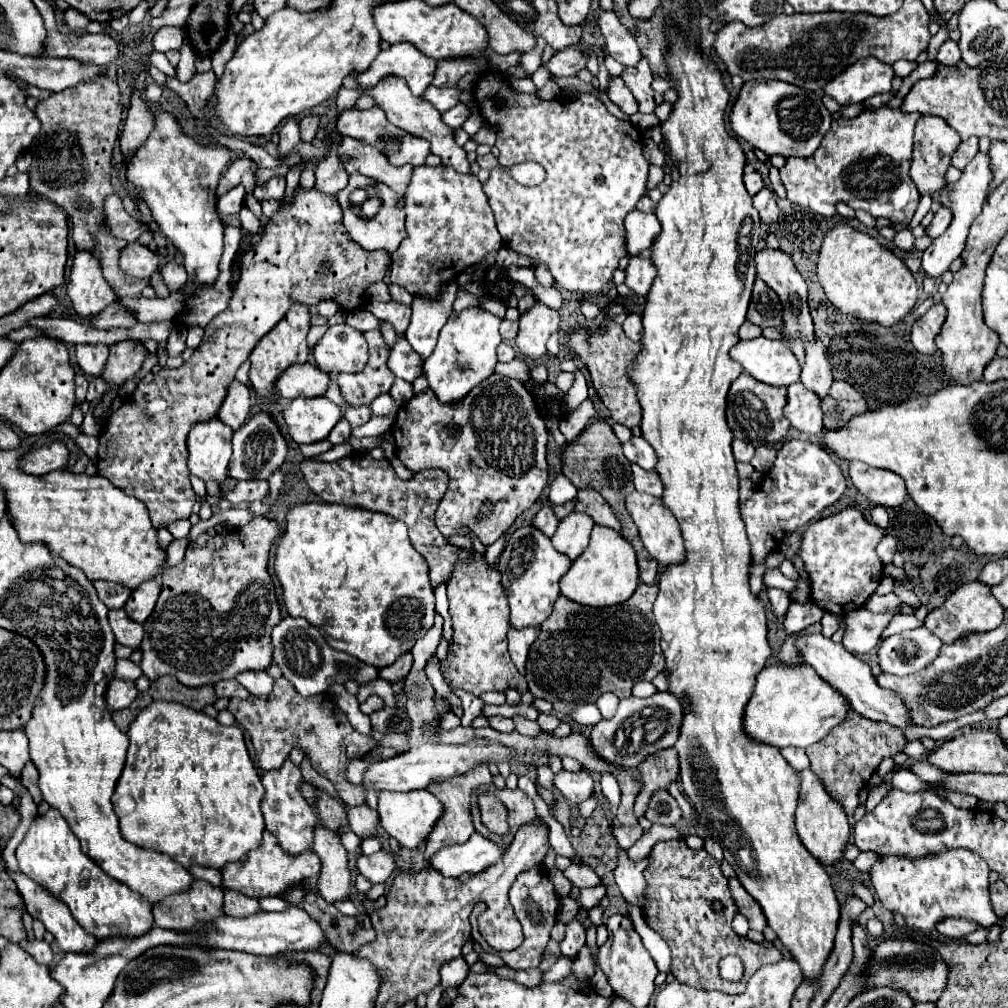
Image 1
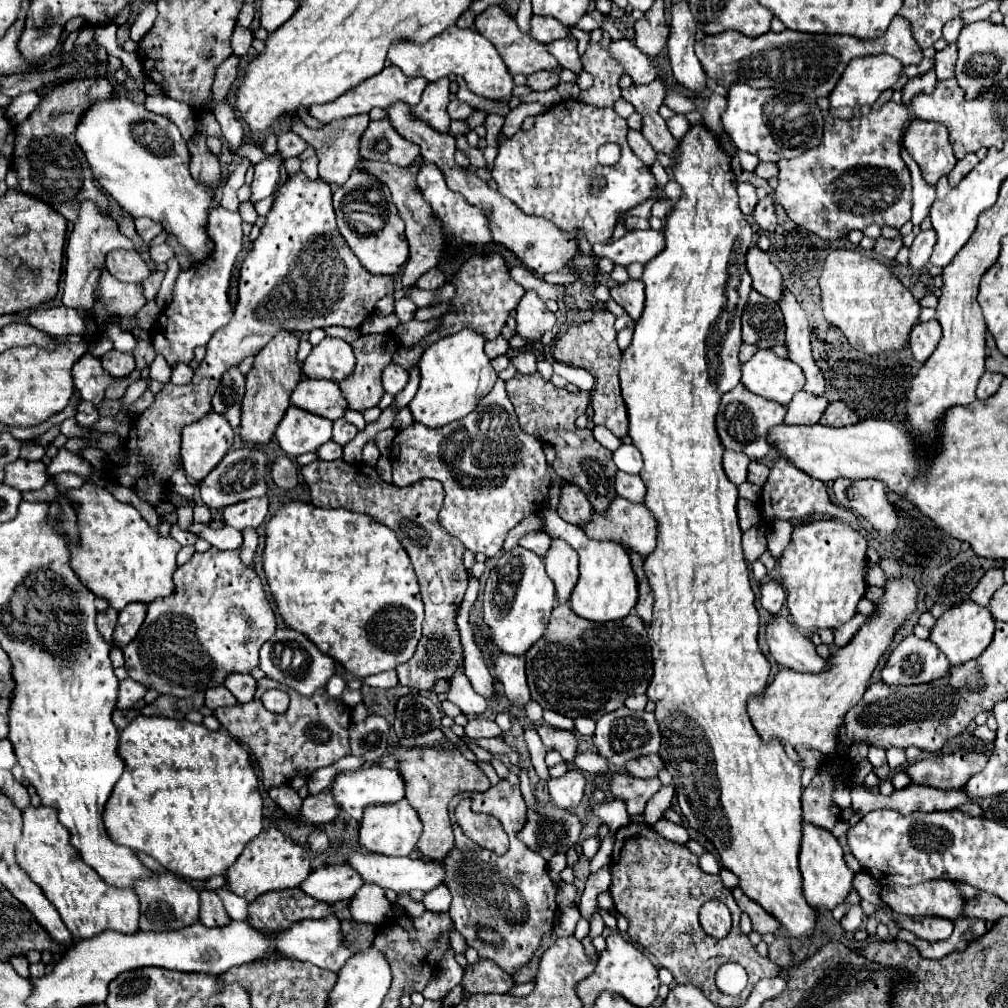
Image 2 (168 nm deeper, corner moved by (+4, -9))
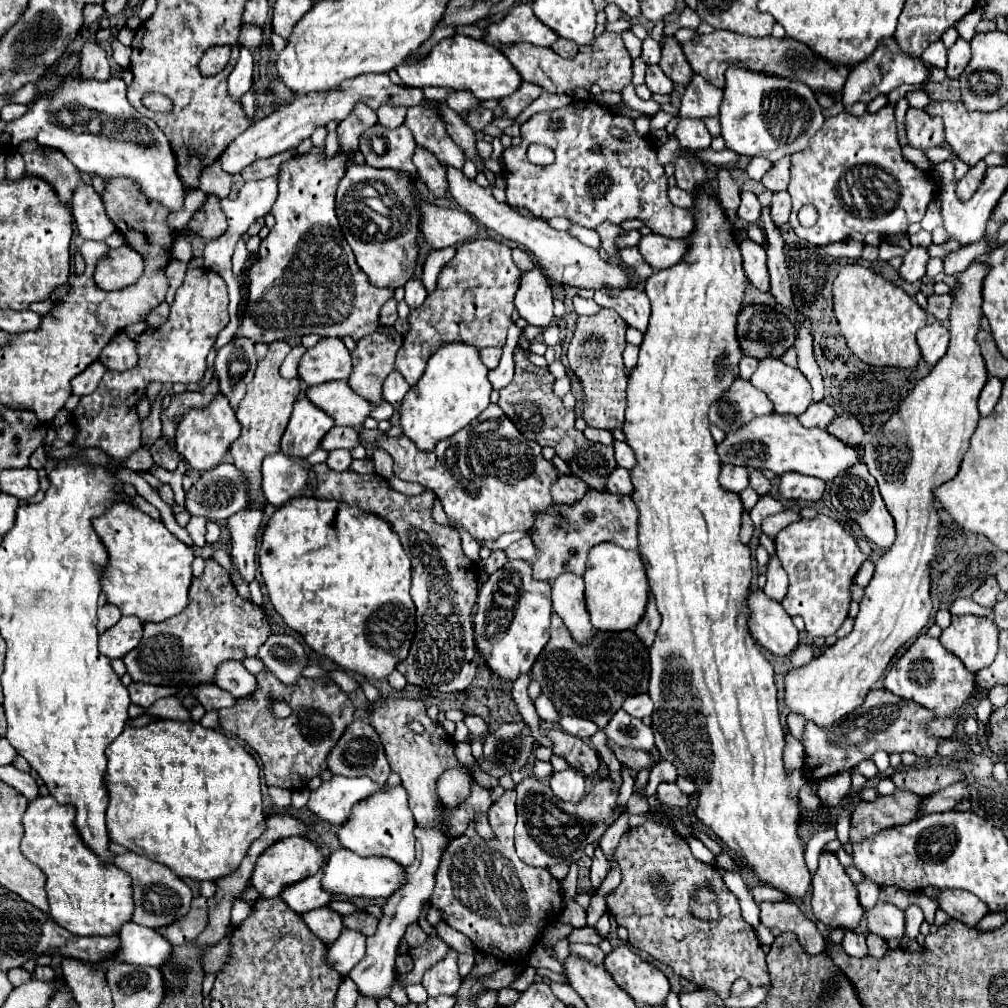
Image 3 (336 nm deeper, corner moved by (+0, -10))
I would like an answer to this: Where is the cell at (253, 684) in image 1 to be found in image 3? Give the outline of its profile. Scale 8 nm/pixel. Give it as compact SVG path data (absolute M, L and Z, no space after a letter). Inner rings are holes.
M234 660L224 662L224 664L218 668L218 672L216 672L216 676L214 676L214 682L216 682L222 690L230 692L234 698L250 696L250 694L254 694L254 690L258 688L256 678L242 666L242 662L234 662Z

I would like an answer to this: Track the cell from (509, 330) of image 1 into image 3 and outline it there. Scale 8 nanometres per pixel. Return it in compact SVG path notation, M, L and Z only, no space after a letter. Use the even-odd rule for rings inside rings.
M482 348L482 350L480 350L480 358L482 358L484 366L490 368L490 370L498 366L500 356L502 356L502 348Z

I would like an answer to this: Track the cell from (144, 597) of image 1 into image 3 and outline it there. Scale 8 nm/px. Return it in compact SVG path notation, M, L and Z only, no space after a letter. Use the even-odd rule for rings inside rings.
M122 616L116 626L100 634L100 652L108 658L122 658L142 640L142 626L138 618Z

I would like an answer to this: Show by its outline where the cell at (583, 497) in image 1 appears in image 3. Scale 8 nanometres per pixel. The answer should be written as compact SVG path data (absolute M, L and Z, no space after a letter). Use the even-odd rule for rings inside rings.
M560 476L552 486L552 498L556 504L574 504L582 500L588 486L578 476Z

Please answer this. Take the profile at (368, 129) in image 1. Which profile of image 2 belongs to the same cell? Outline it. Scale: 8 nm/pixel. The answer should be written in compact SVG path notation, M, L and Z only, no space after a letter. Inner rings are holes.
M388 119L370 121L360 141L360 155L368 161L384 161L408 167L420 153L420 147L404 139Z

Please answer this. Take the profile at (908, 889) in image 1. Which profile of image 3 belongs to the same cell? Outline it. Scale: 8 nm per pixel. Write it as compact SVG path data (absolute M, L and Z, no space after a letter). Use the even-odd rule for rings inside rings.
M912 904L904 912L906 912L906 936L908 938L916 938L920 934L920 924L924 922L922 908L916 906L916 904Z

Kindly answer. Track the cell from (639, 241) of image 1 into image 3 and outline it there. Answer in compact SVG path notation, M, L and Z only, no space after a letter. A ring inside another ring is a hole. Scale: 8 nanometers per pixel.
M646 234L642 236L638 250L642 258L654 268L654 270L664 270L680 262L680 258L686 252L686 240L678 238L662 238L660 234Z

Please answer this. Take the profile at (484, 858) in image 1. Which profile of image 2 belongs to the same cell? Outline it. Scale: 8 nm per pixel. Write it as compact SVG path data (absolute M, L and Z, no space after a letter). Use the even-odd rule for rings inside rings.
M350 853L350 857L346 859L346 863L360 875L362 883L372 883L378 885L382 889L390 889L394 893L410 893L412 889L420 889L420 891L432 891L434 887L438 887L442 883L444 877L444 869L440 865L440 861L420 861L420 859L410 859L410 857L388 857L388 855L378 855L378 853Z

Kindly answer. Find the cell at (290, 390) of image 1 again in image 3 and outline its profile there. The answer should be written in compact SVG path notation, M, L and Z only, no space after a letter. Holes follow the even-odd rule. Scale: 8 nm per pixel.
M344 380L312 386L306 390L306 398L324 410L338 426L358 428L372 410L372 404L360 398Z

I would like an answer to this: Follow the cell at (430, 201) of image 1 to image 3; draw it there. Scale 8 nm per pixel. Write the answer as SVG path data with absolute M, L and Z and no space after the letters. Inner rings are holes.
M418 146L414 154L414 166L418 170L418 178L426 184L426 188L434 196L444 198L448 192L448 180L446 180L446 170L438 162L438 158L434 158L430 150L424 150Z

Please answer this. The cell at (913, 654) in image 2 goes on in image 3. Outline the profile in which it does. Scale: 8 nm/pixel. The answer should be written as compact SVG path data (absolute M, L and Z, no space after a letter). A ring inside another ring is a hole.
M922 632L914 640L914 644L888 670L888 674L884 678L884 688L894 692L896 696L914 700L914 702L926 706L928 710L932 710L938 716L938 720L930 722L932 736L950 738L956 732L956 726L950 720L950 714L956 708L960 708L966 702L966 698L972 694L974 674L968 672L964 668L964 664L940 644L938 638L930 638L926 632Z

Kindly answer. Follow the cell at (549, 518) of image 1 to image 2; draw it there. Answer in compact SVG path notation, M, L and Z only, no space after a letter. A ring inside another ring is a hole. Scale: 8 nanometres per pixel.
M534 531L534 533L524 535L518 541L518 545L524 547L524 549L530 549L538 557L544 557L546 551L548 551L548 547L550 547L550 537L546 537L546 533L542 533L542 531Z

